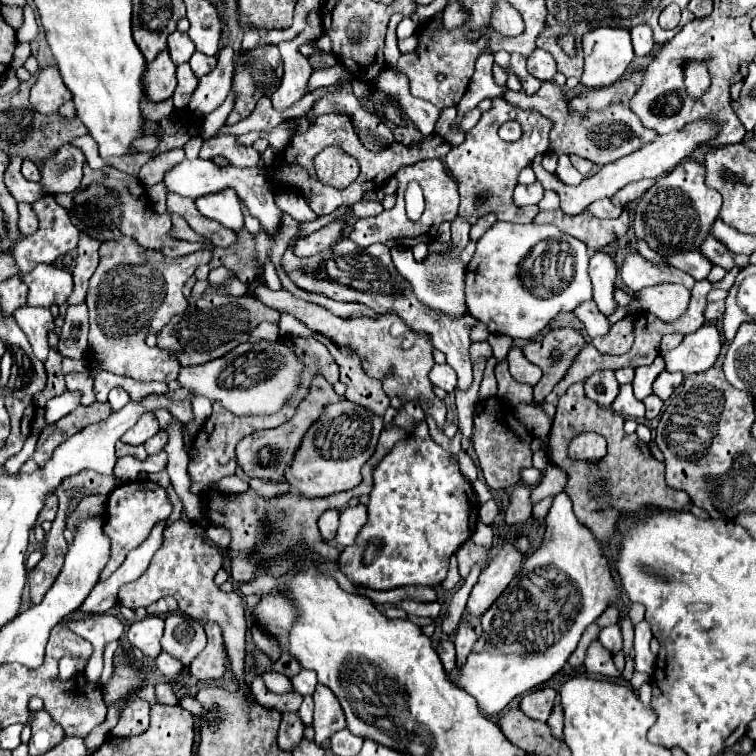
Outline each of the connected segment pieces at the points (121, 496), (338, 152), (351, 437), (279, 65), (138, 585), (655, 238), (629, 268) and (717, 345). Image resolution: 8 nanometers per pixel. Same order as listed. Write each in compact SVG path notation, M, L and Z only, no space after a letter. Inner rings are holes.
M139 478L139 480L127 482L127 484L121 484L119 488L115 488L107 498L107 510L105 510L107 512L105 534L111 538L111 560L109 560L109 566L105 566L105 570L101 572L101 580L107 580L121 566L127 552L133 550L135 546L139 546L149 536L149 530L159 520L167 520L172 510L167 492L159 484L155 484L147 478ZM117 554L125 554L125 556L117 556Z
M325 148L313 160L317 178L335 188L347 188L359 176L359 164L341 148Z
M349 400L327 404L321 416L311 424L301 440L285 480L305 498L325 498L355 488L361 482L361 466L371 458L377 438L383 430L383 418Z
M259 46L239 54L233 78L235 108L229 114L227 124L235 124L251 116L257 100L277 90L281 74L283 74L283 62L277 46Z
M179 518L165 528L163 546L155 552L149 568L133 582L125 584L119 590L119 602L131 610L157 602L163 596L173 596L179 604L179 612L189 618L197 618L201 622L217 622L223 628L223 638L229 654L229 664L233 674L237 676L237 686L245 692L249 686L243 680L245 672L245 606L243 598L237 592L221 592L213 578L221 568L221 552L217 546L207 544L205 528L201 528L193 520Z
M697 160L677 164L669 174L661 176L633 206L635 236L645 240L655 252L695 250L709 234L713 218L719 216L721 194L705 186L705 166Z
M629 252L623 260L623 266L619 270L625 286L633 292L639 292L647 286L655 286L661 282L677 282L687 286L689 290L693 288L695 280L689 278L689 274L677 270L677 268L669 268L669 266L657 266L655 262L643 258L637 252Z
M705 324L697 332L687 334L683 342L669 350L663 360L671 372L697 374L709 370L721 352L721 334L715 326Z

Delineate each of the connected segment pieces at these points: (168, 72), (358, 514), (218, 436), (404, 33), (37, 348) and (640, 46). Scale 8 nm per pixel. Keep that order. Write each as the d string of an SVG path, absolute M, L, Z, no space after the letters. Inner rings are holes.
M167 50L157 54L157 58L151 64L147 64L147 70L141 82L145 86L145 96L149 100L161 102L171 98L177 86L177 78L175 78L175 64L171 62Z
M363 504L345 508L339 516L339 528L337 528L337 536L335 542L339 546L351 546L355 542L355 536L359 534L361 526L367 522L367 510Z
M307 384L301 386L287 400L287 404L279 412L275 412L271 416L235 416L235 414L231 414L231 412L225 410L221 406L221 402L213 402L213 414L211 414L211 418L203 424L203 428L199 430L199 434L193 440L195 454L189 456L189 466L187 466L189 478L195 480L195 482L203 482L203 484L209 486L209 484L221 480L223 476L233 476L235 468L237 468L237 462L235 462L235 446L237 446L237 442L245 438L245 436L249 436L251 432L263 430L263 426L265 428L277 428L283 422L287 422L295 414L295 408L305 398L305 394L307 394Z
M403 18L403 20L399 22L399 26L397 26L397 38L407 38L407 36L411 36L411 34L415 32L415 28L417 28L417 24L415 24L411 18Z
M21 306L13 312L19 328L25 332L25 336L29 338L35 356L45 362L47 360L47 352L49 352L49 344L47 344L47 334L51 330L55 330L55 322L53 322L53 314L49 312L49 308L33 308L33 306Z
M639 24L639 26L631 26L629 28L631 38L633 38L633 48L635 48L635 56L647 56L653 52L655 42L653 42L653 32L647 24Z

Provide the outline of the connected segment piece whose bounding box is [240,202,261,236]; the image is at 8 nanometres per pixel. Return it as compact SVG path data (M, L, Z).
M241 203L241 210L244 215L244 221L245 221L245 230L251 234L251 236L257 236L259 232L261 232L261 224L259 224L259 220L255 217L253 217L244 203Z

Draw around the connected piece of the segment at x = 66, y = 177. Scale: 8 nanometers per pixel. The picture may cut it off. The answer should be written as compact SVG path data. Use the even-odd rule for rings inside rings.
M61 146L57 152L45 160L41 168L41 188L47 196L57 194L69 194L73 192L81 182L81 170L83 170L85 156L79 148L73 146Z

